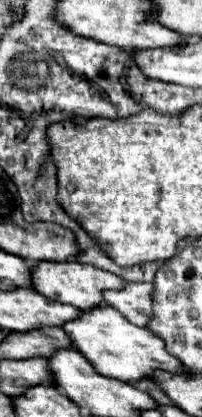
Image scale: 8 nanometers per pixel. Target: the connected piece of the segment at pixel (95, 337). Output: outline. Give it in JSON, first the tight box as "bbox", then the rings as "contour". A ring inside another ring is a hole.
{"bbox":[62,306,182,382],"contour":[[[94,306],[86,312],[80,312],[78,318],[66,322],[62,326],[70,336],[72,344],[82,352],[82,356],[98,370],[102,376],[110,376],[122,382],[150,378],[152,370],[162,368],[168,372],[182,372],[182,364],[178,358],[170,356],[160,338],[156,338],[146,328],[130,324],[118,310],[112,306]]]}

